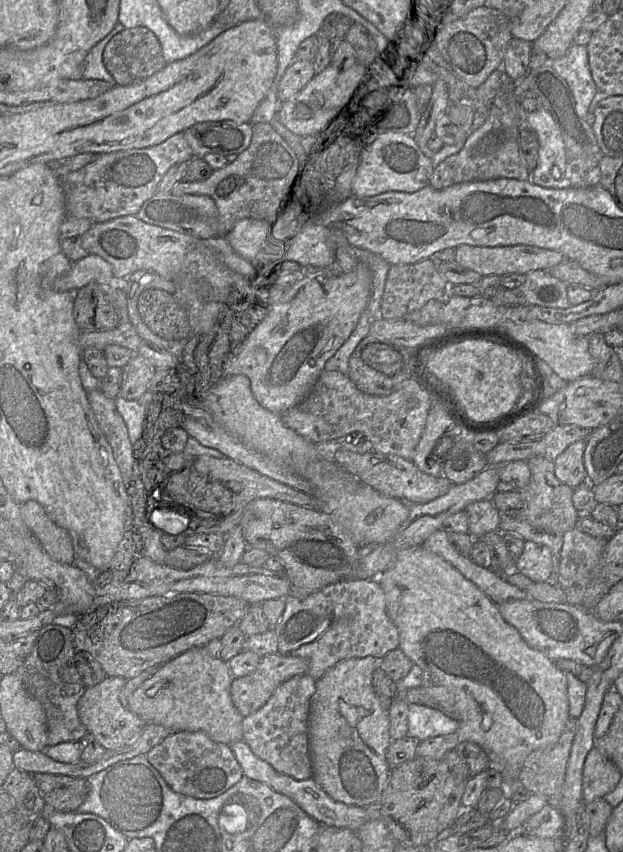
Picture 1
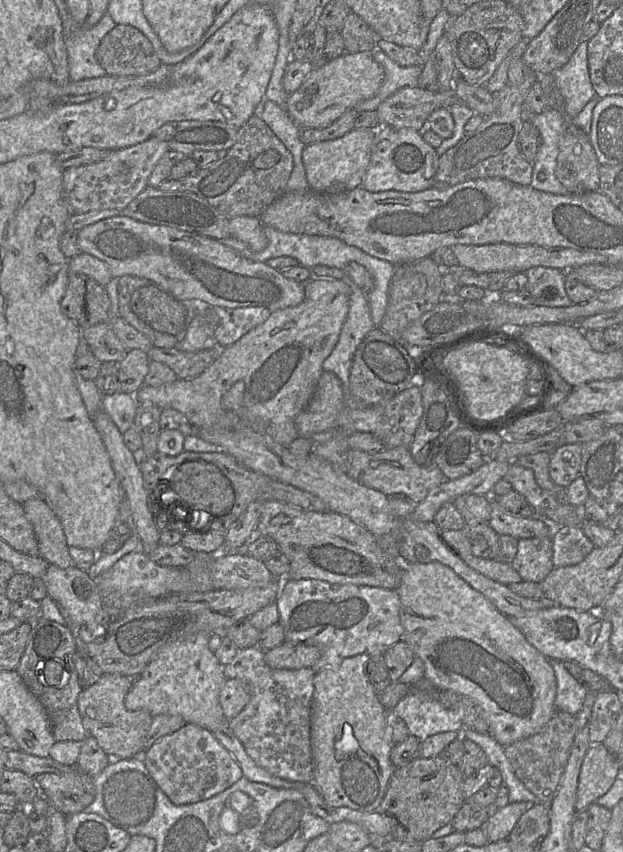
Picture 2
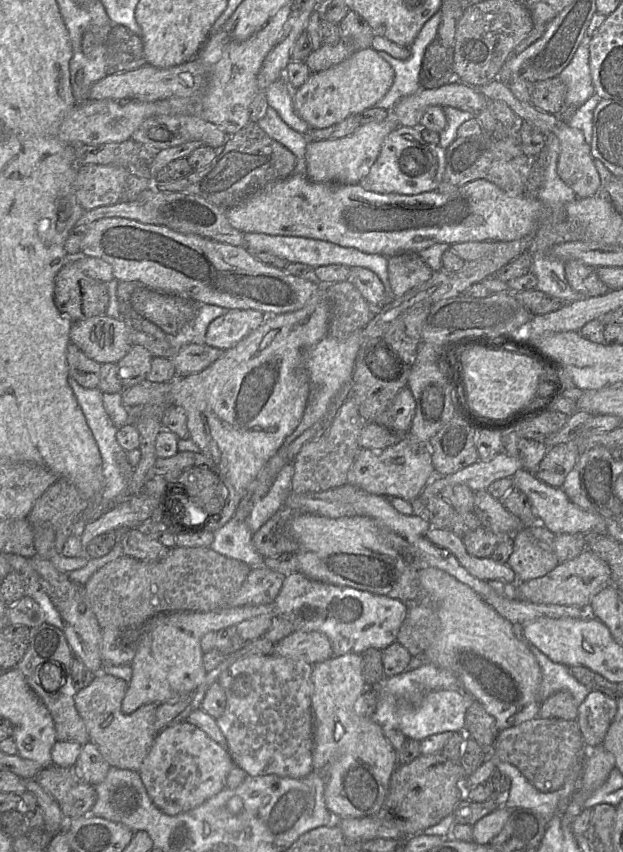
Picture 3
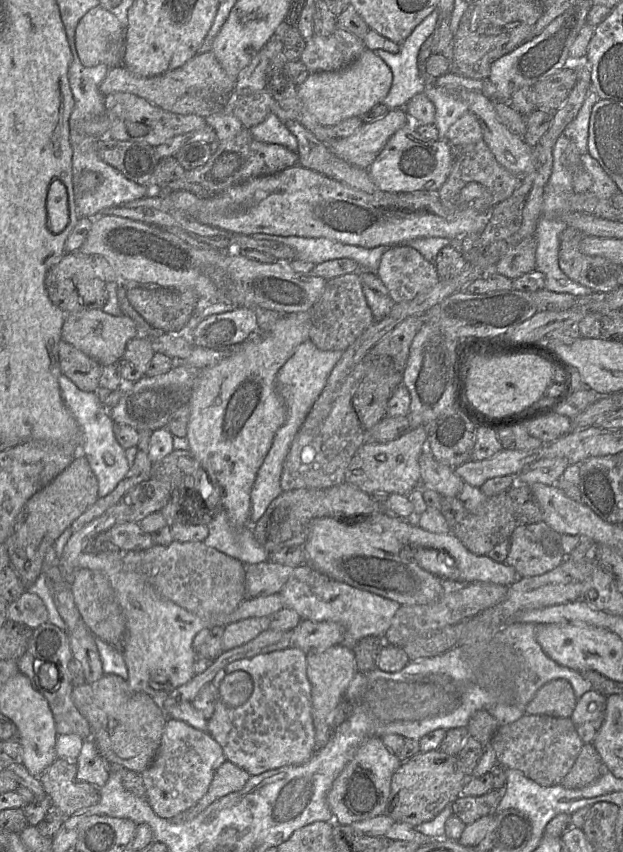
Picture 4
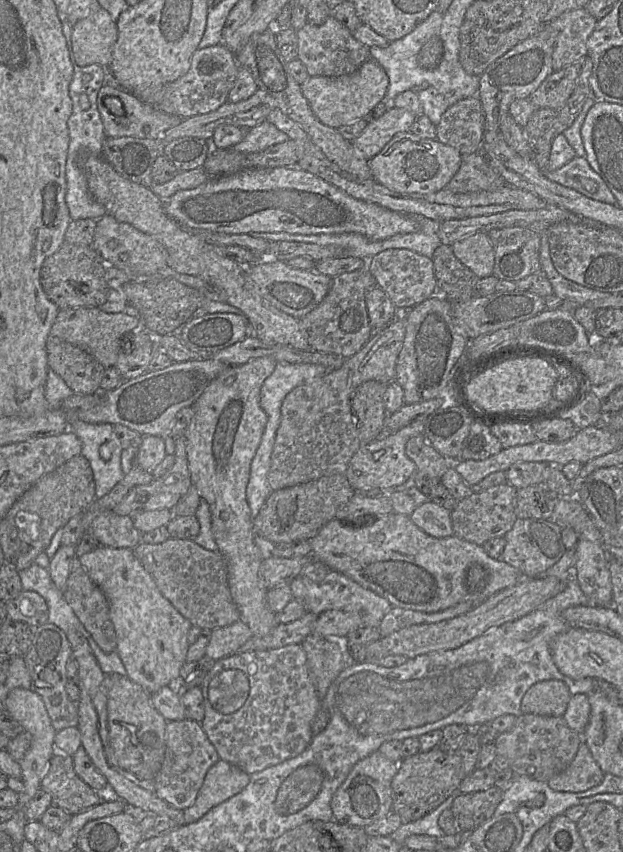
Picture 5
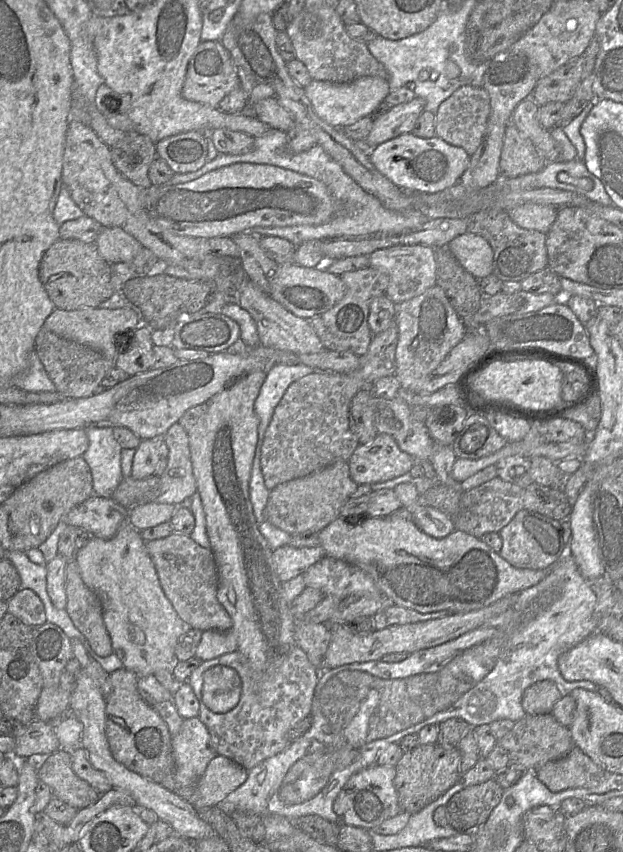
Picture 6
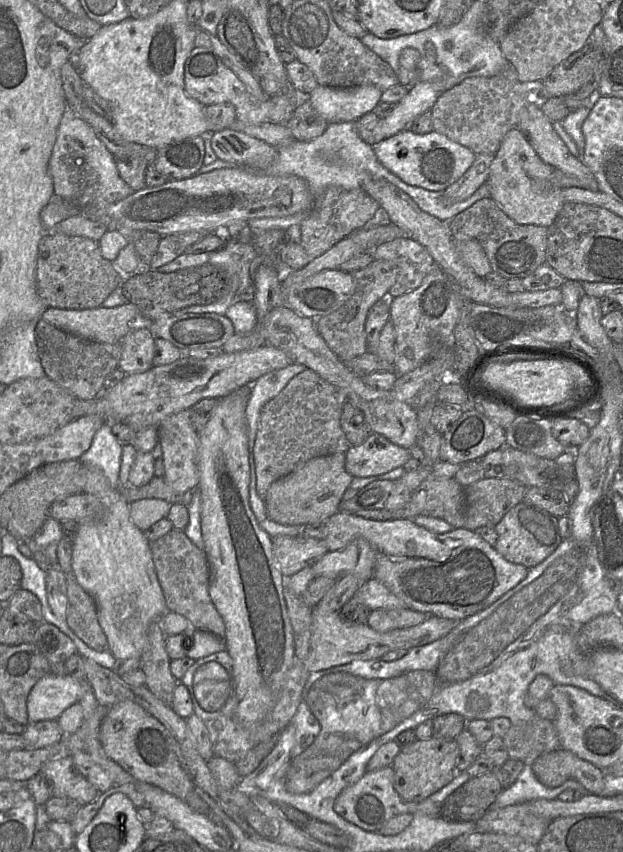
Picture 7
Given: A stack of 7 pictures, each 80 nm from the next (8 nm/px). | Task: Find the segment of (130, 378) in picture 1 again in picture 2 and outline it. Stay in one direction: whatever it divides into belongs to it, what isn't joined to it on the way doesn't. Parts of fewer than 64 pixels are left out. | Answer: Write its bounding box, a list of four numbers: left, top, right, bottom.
[118,349,150,395]

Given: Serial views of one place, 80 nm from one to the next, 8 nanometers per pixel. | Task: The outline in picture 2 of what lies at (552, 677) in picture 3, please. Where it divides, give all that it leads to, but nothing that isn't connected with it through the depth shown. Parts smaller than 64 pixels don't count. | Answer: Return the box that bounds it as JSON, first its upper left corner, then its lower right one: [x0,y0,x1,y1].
[550,660,589,716]

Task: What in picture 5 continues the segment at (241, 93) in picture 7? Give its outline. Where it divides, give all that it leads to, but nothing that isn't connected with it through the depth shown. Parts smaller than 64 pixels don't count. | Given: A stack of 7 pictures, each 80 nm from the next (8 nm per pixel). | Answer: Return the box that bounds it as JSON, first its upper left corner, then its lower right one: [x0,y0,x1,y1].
[138,43,238,119]

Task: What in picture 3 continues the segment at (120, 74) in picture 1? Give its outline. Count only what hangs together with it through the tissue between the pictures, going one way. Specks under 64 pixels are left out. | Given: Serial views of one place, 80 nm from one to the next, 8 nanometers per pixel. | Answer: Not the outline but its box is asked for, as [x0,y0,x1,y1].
[104,25,147,75]

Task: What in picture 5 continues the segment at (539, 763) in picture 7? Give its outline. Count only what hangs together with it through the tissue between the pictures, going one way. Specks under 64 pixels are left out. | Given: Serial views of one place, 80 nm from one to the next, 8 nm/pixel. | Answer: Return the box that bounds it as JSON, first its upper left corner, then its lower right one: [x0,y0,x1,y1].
[547,741,604,792]

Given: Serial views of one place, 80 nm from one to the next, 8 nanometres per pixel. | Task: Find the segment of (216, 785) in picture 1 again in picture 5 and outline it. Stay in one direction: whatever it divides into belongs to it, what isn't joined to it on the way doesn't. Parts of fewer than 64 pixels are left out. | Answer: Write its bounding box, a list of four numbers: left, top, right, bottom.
[152,718,219,810]

